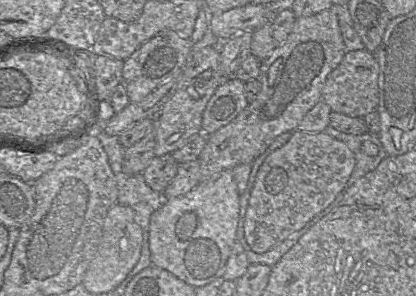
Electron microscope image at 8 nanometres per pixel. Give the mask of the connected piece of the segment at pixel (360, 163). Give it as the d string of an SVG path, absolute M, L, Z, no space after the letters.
M330 125L327 126L324 132L344 142L355 156L355 167L342 190L348 190L360 178L375 170L380 162L388 156L379 135L368 132L362 135L347 134L336 130Z

